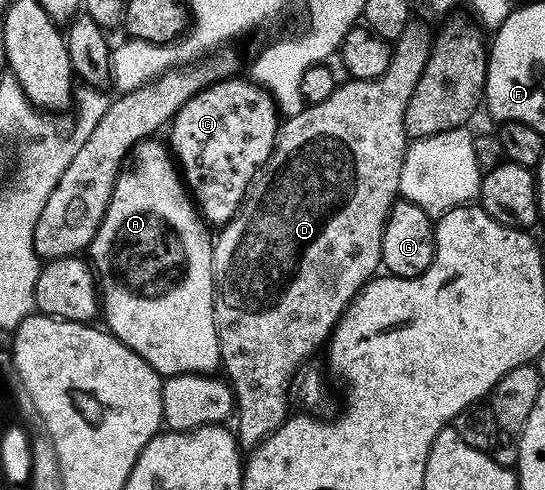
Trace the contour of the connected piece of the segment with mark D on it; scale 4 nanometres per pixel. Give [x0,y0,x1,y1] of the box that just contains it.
[212,24,430,452]

